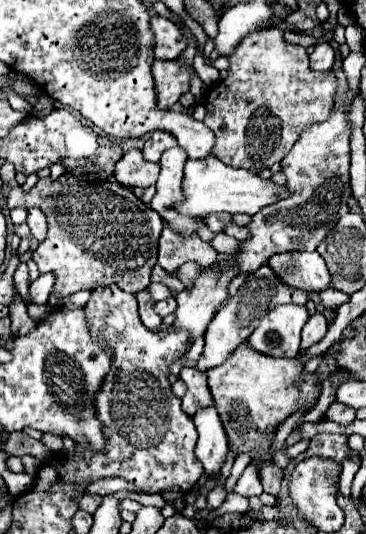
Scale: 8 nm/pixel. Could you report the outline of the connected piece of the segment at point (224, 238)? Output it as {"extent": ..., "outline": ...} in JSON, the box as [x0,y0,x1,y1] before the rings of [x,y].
{"extent":[210,233,238,253],"outline":[[[216,233],[210,239],[210,245],[218,251],[218,253],[232,253],[238,247],[238,241],[234,237],[228,237],[226,233]]]}

